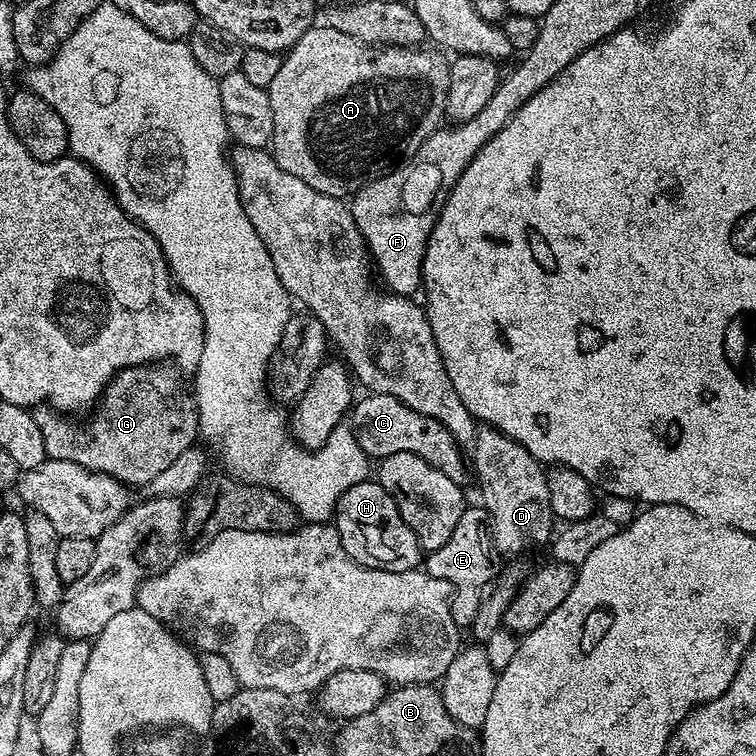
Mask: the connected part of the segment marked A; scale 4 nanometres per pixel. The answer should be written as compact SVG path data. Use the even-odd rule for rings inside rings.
M313 26L306 34L302 34L302 38L298 38L298 42L293 48L288 49L278 66L278 74L275 76L274 82L270 82L267 90L270 98L270 114L274 114L274 130L270 148L278 166L282 166L282 170L294 174L294 178L302 178L302 182L306 182L306 186L314 186L314 190L318 190L322 194L348 198L355 194L362 185L368 184L374 178L386 175L397 164L412 157L418 150L418 146L422 146L425 138L441 127L446 116L446 98L450 90L450 60L443 51L432 46L421 48L372 47L359 41L358 38L344 34L341 30L329 26L322 26L322 28Z

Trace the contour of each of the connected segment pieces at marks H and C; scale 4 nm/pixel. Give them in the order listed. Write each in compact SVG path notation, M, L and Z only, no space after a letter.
M369 478L350 486L336 504L334 523L342 550L354 562L367 568L391 572L414 572L421 567L426 553L421 548L414 530L406 526L394 498L375 479Z
M364 394L361 400L359 397L350 409L350 427L358 446L362 446L370 458L383 458L399 452L418 454L418 458L426 458L430 466L442 470L442 474L455 484L465 483L466 456L450 430L434 417L410 410L410 406L398 402L398 398L386 394Z

